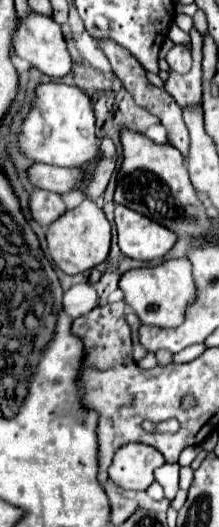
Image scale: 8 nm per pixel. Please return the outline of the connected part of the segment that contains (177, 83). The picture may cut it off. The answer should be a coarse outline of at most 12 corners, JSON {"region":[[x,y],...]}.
{"region":[[190,31],[193,68],[185,76],[169,70],[165,90],[181,108],[201,106],[201,44]]}

